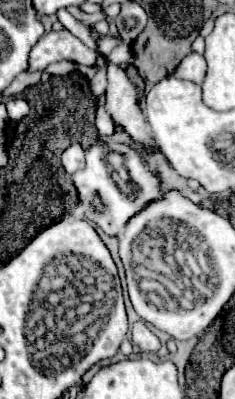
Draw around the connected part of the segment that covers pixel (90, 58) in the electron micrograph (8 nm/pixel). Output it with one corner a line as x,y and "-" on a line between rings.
68,29
46,33
30,51
28,71
42,71
56,61
74,61
86,67
94,67
98,53
88,49

